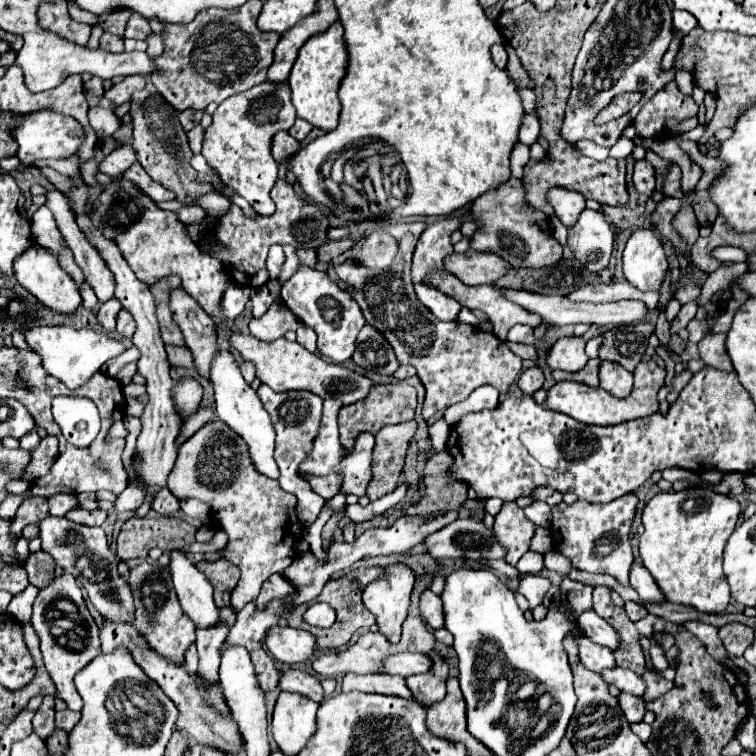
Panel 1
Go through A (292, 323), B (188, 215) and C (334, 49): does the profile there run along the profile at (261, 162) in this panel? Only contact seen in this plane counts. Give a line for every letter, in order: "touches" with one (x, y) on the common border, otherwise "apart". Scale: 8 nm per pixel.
A: apart
B: apart
C: touches (291, 99)

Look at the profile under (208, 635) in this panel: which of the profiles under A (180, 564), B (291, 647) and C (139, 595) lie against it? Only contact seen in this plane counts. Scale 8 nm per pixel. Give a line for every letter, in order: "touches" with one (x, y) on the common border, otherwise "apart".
A: touches (209, 625)
B: apart
C: touches (194, 633)

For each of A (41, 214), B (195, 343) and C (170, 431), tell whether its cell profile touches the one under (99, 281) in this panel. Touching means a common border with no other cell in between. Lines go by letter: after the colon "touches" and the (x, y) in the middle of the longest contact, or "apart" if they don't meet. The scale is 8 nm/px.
A: touches (55, 222)
B: apart
C: touches (95, 249)

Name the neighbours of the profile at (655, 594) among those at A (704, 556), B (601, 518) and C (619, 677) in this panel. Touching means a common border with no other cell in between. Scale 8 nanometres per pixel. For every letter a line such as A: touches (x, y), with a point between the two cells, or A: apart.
A: touches (654, 580)
B: touches (630, 573)
C: apart

